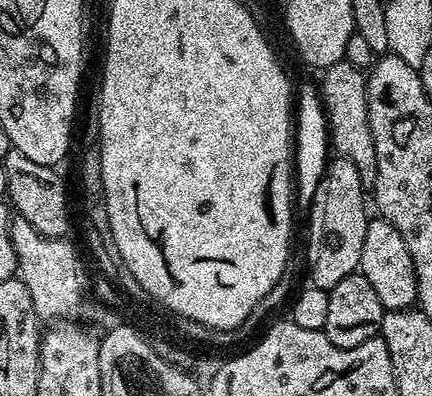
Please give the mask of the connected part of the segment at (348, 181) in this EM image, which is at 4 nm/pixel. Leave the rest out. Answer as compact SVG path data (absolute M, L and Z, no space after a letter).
M338 156L332 157L317 184L309 209L311 219L307 222L307 258L311 261L310 285L330 292L334 286L341 284L341 280L345 280L345 276L358 271L361 247L365 245L365 228L369 221L369 202L363 199L363 194L365 187L353 163Z

